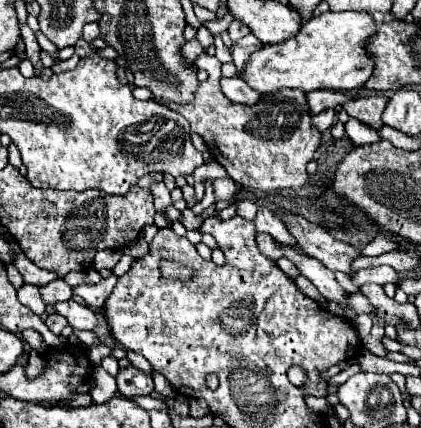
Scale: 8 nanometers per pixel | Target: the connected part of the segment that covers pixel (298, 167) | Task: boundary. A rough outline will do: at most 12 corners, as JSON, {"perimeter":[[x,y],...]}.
{"perimeter":[[201,27],[195,65],[209,73],[189,105],[191,123],[245,189],[305,185],[321,145],[301,89],[257,105],[219,87]]}

